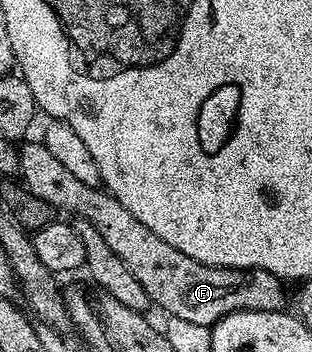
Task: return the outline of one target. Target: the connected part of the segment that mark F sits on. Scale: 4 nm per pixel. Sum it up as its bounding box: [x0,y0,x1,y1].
[19,142,286,326]

